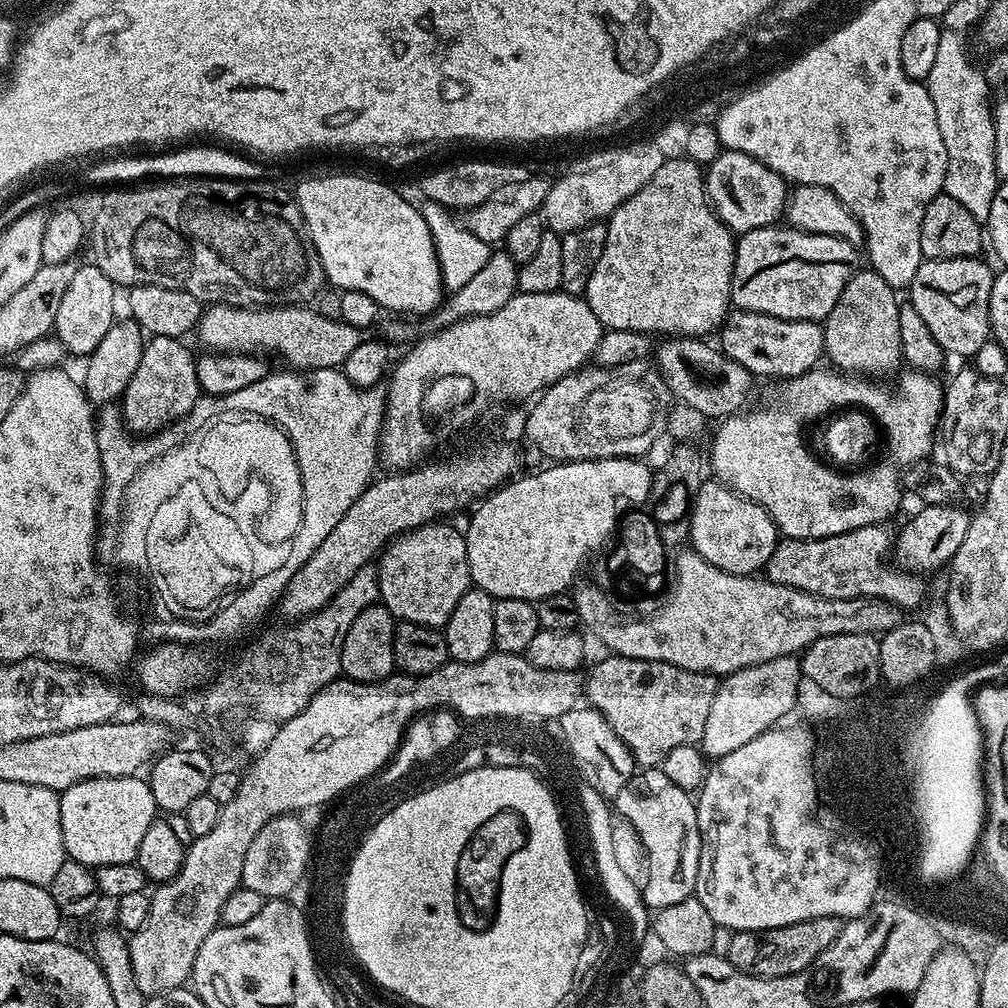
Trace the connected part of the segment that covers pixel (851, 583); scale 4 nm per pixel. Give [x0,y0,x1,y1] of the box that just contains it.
[767,523,924,610]

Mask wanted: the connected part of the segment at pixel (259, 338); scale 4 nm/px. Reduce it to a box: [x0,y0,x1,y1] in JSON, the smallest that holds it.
[194,304,362,370]

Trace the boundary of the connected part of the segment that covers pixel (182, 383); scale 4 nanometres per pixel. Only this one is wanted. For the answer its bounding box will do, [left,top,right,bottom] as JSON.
[122,336,202,434]

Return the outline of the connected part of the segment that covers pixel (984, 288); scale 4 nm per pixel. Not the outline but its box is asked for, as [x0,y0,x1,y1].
[910,256,994,358]

